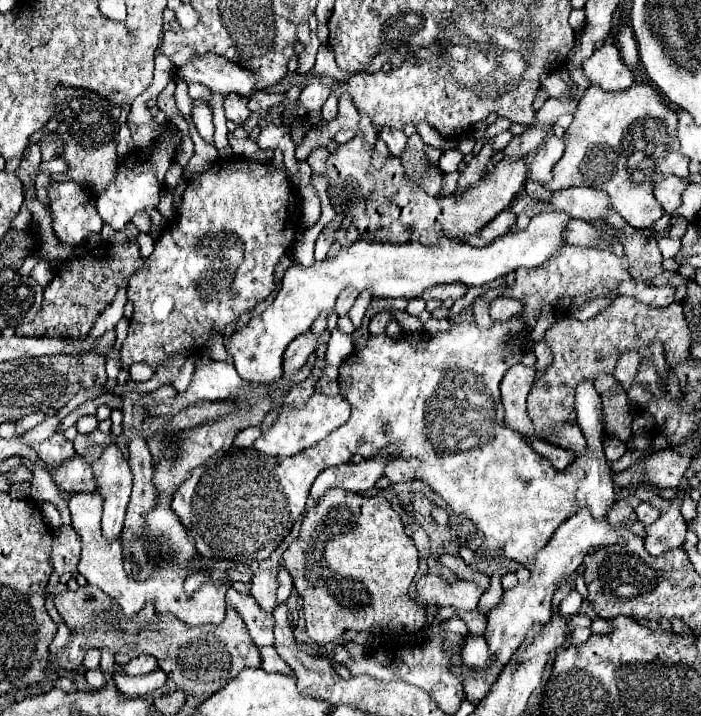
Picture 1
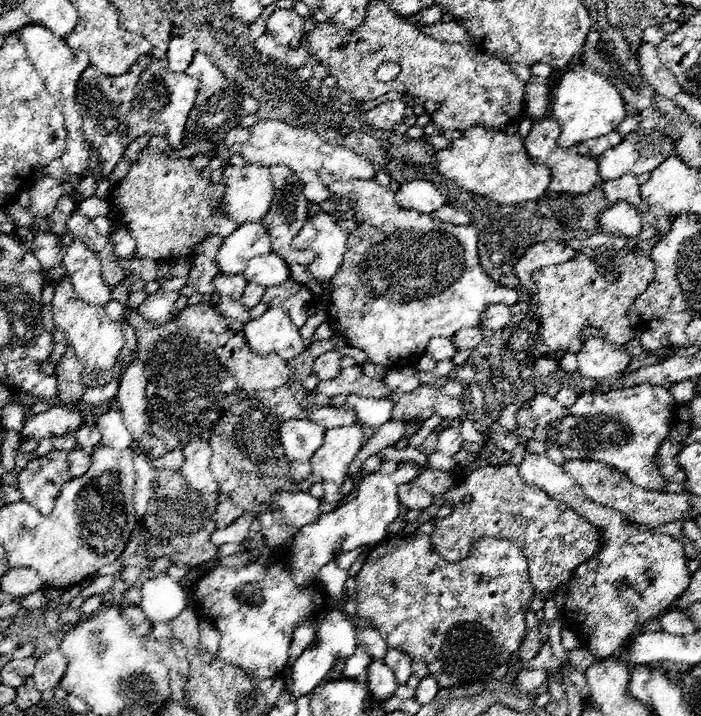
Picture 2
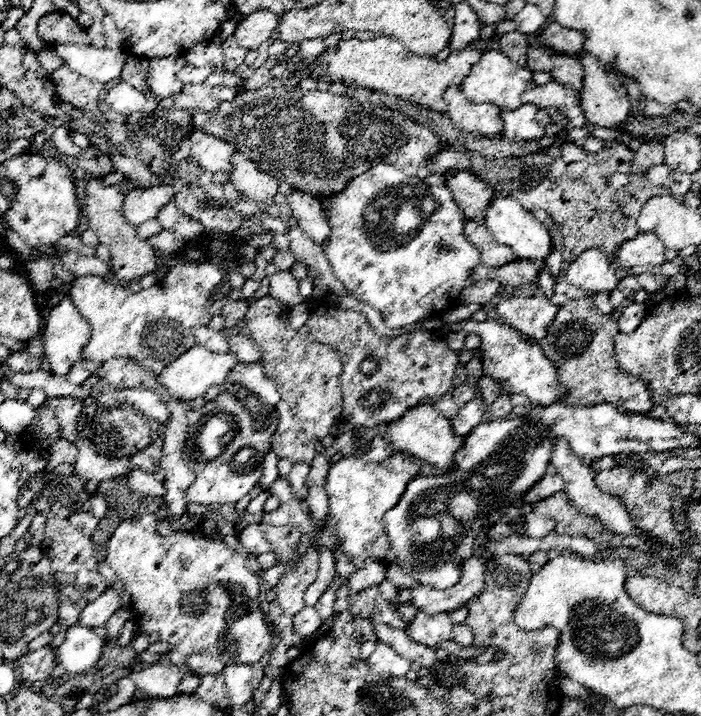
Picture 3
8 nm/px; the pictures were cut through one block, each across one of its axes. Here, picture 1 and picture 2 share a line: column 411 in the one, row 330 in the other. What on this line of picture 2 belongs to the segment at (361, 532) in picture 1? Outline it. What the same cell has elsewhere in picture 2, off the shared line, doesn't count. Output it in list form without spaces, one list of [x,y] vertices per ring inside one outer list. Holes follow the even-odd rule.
[[[616,242],[602,244],[598,248],[582,248],[580,254],[572,258],[572,262],[548,266],[532,274],[532,280],[538,286],[536,298],[540,298],[540,338],[534,342],[534,346],[530,346],[532,354],[550,354],[556,350],[575,354],[584,344],[582,341],[587,328],[594,328],[606,338],[612,338],[612,344],[616,346],[624,346],[634,338],[634,330],[628,320],[628,310],[634,304],[636,296],[642,294],[654,278],[654,262],[648,256],[634,256],[630,250],[610,246],[616,246]]]

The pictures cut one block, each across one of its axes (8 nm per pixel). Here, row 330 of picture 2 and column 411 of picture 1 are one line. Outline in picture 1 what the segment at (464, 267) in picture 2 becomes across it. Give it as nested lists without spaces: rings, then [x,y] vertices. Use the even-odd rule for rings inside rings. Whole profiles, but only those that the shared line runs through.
[[[512,318],[508,322],[494,322],[492,328],[488,330],[482,330],[478,328],[474,322],[468,324],[468,322],[458,322],[458,324],[452,324],[450,332],[446,334],[428,334],[428,332],[418,332],[418,334],[404,334],[404,336],[398,336],[398,338],[388,338],[386,334],[378,334],[378,336],[370,336],[368,338],[368,344],[366,348],[362,350],[354,350],[346,360],[344,364],[340,366],[340,376],[338,376],[338,384],[340,384],[340,394],[350,402],[352,406],[352,416],[350,420],[334,430],[332,434],[328,434],[322,442],[298,452],[296,456],[290,456],[290,458],[282,458],[282,460],[276,460],[272,464],[272,458],[270,456],[260,456],[258,450],[254,448],[236,448],[232,446],[230,450],[226,452],[218,452],[216,454],[216,462],[212,464],[204,464],[200,468],[196,468],[192,472],[192,476],[172,494],[172,510],[174,514],[178,516],[180,524],[186,528],[188,536],[194,540],[194,546],[198,550],[200,556],[206,556],[206,558],[224,558],[224,560],[232,560],[232,562],[252,562],[252,560],[262,560],[266,556],[270,556],[270,552],[274,552],[278,548],[278,542],[282,542],[290,528],[294,526],[294,522],[298,520],[298,516],[304,512],[304,506],[306,506],[306,500],[308,500],[308,492],[310,492],[310,486],[314,482],[314,478],[328,466],[338,466],[338,464],[346,464],[350,462],[350,458],[354,454],[360,454],[362,458],[366,456],[374,456],[374,452],[378,452],[378,448],[384,448],[386,444],[390,444],[390,440],[398,440],[398,444],[402,444],[402,458],[418,458],[420,460],[420,468],[416,472],[416,478],[418,480],[424,480],[428,486],[432,486],[450,506],[452,512],[456,514],[464,514],[466,518],[470,518],[474,522],[474,526],[482,532],[484,537],[483,549],[486,551],[501,551],[504,552],[506,558],[510,560],[516,560],[520,562],[522,566],[526,566],[528,570],[534,568],[534,558],[536,558],[536,552],[542,550],[550,536],[556,532],[556,528],[566,522],[570,516],[574,516],[576,512],[580,510],[588,510],[594,518],[604,518],[608,514],[608,510],[614,506],[616,502],[616,492],[614,492],[614,482],[610,478],[610,466],[606,462],[606,456],[604,456],[604,450],[602,450],[602,422],[600,422],[600,416],[602,416],[602,400],[600,400],[600,394],[594,390],[594,384],[590,382],[582,382],[578,384],[576,388],[576,414],[578,414],[578,426],[582,428],[582,432],[586,434],[586,440],[588,440],[588,454],[580,456],[576,462],[572,462],[568,468],[564,470],[556,470],[546,458],[542,458],[540,454],[536,454],[528,442],[520,436],[518,430],[510,428],[506,422],[504,422],[504,408],[502,408],[502,402],[500,402],[500,390],[498,390],[498,384],[502,380],[502,376],[506,374],[506,370],[514,364],[520,362],[522,354],[524,354],[524,346],[526,346],[526,330],[522,326],[522,320],[520,318]]]

